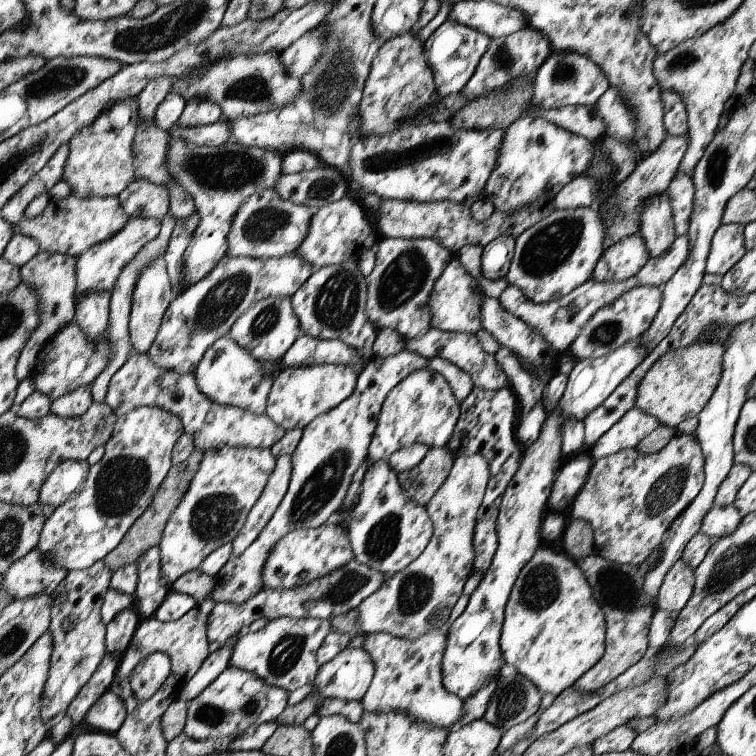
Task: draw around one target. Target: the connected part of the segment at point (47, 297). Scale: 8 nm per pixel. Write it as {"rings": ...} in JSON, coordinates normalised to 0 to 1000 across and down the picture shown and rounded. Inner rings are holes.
{"rings":[[[60,335],[45,339],[38,348],[28,354],[29,372],[37,378],[45,381],[50,389],[53,405],[53,426],[45,437],[44,444],[40,444],[34,452],[33,460],[28,466],[26,475],[22,478],[21,495],[22,501],[28,505],[44,495],[50,468],[53,468],[58,456],[77,442],[87,430],[97,426],[99,419],[99,392],[101,392],[101,347],[102,341],[82,335]]]}

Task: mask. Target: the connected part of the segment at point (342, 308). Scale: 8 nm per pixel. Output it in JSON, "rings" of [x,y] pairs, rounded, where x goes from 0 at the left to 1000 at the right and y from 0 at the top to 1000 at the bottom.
{"rings":[[[460,344],[415,357],[410,368],[385,392],[389,415],[397,423],[401,442],[413,447],[450,448],[474,466],[485,481],[493,472],[499,437],[484,418],[485,369],[472,345]]]}

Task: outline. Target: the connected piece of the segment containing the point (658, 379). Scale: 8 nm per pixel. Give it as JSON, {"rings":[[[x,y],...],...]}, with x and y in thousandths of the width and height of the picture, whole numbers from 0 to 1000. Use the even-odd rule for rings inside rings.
{"rings":[[[925,451],[882,466],[847,505],[840,538],[894,567],[905,556],[923,550],[942,526],[955,497],[955,471],[958,458],[952,452]]]}

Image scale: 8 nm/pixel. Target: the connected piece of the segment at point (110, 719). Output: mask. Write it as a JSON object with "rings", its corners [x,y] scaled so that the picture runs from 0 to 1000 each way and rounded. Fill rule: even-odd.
{"rings":[[[140,913],[119,937],[112,955],[139,970],[155,970],[169,954],[165,927],[146,913]]]}

